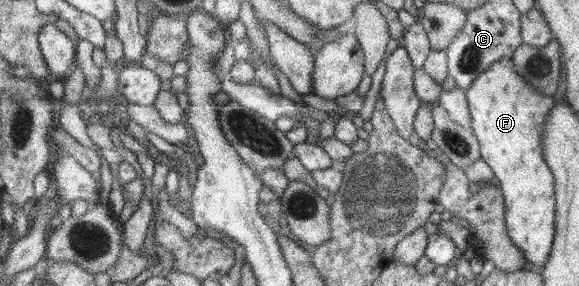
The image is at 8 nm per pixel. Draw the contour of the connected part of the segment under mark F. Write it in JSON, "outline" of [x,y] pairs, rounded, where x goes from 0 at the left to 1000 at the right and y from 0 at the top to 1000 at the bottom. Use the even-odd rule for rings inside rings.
{"outline":[[[884,206],[881,210],[860,210],[860,217],[846,227],[841,252],[832,252],[826,266],[812,308],[805,315],[805,346],[810,374],[810,399],[813,406],[813,451],[817,455],[819,476],[829,507],[831,556],[843,570],[845,587],[850,594],[853,615],[862,629],[862,664],[867,668],[870,689],[872,720],[872,780],[877,808],[877,825],[884,836],[884,846],[905,885],[912,916],[924,923],[922,944],[934,944],[941,930],[941,916],[946,909],[953,850],[959,822],[959,668],[957,668],[957,615],[946,587],[946,570],[941,563],[938,542],[938,441],[943,409],[950,402],[950,388],[957,381],[957,346],[950,336],[936,336],[929,329],[929,318],[919,315],[902,266],[891,259],[888,231],[884,231]]]}

